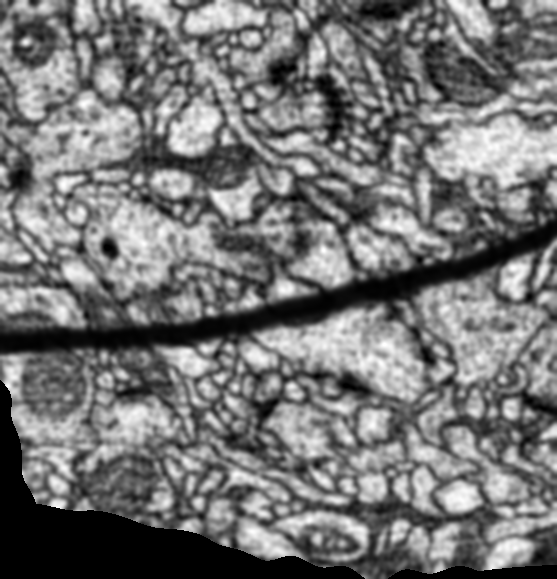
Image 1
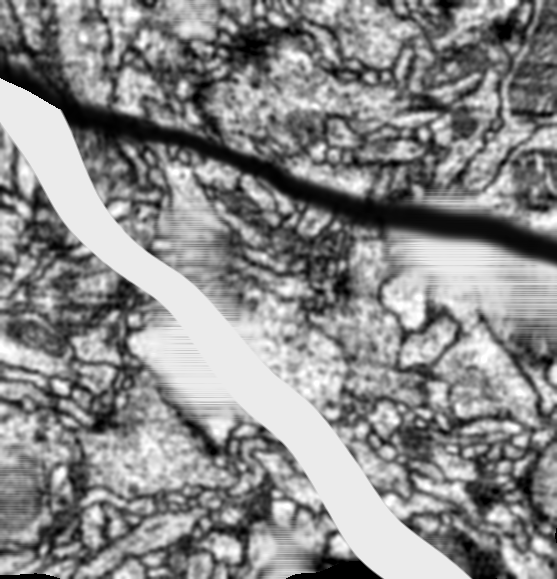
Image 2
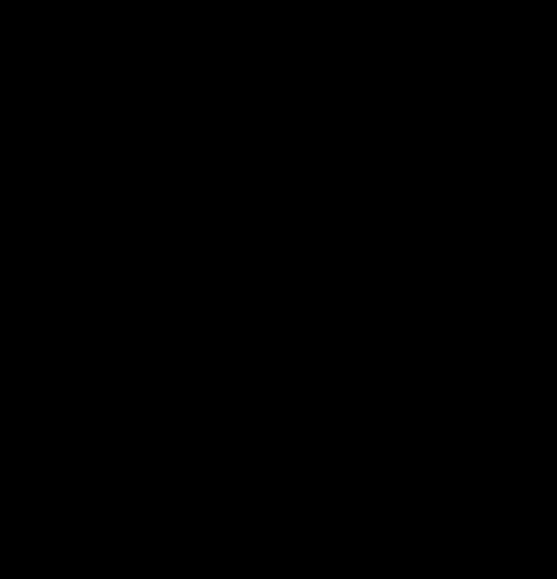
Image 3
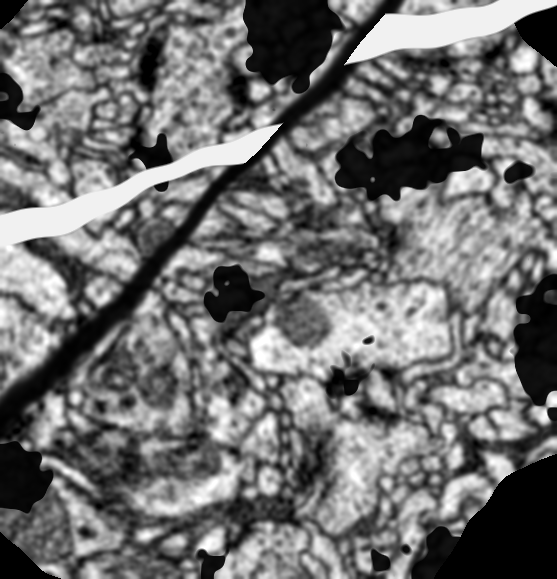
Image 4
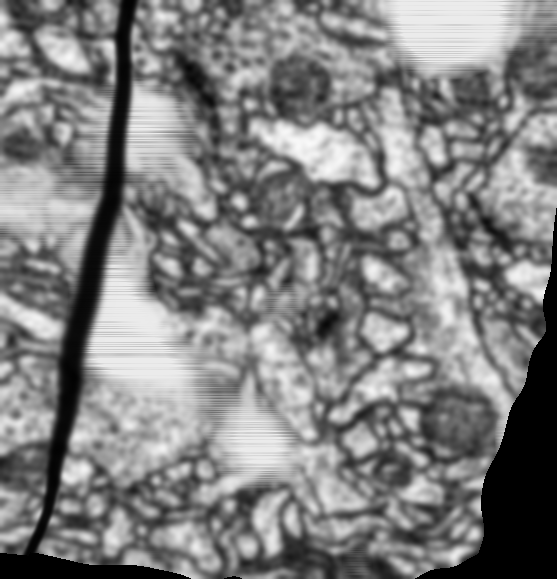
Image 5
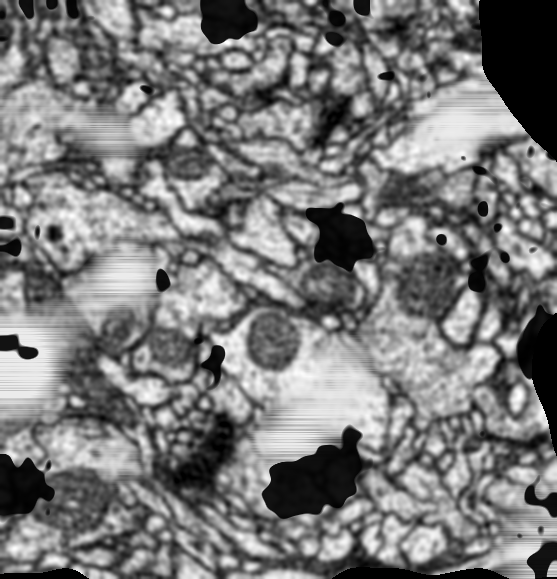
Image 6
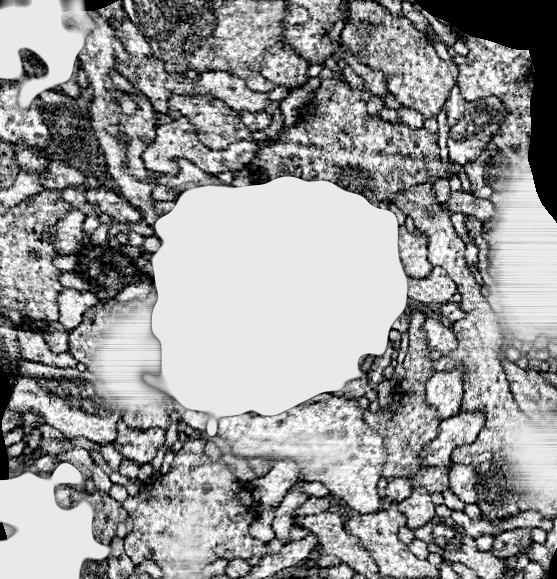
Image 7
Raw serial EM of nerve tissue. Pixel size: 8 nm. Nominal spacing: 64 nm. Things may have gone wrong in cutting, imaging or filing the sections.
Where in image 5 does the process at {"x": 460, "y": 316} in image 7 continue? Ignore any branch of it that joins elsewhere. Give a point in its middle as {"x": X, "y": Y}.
{"x": 400, "y": 242}

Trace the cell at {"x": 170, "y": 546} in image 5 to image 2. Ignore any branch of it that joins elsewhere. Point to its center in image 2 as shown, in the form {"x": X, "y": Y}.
{"x": 200, "y": 566}

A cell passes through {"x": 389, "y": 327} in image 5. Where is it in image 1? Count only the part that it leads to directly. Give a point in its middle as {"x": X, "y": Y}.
{"x": 515, "y": 279}

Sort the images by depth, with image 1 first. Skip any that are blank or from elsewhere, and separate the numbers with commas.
1, 6, 4, 2, 7, 5

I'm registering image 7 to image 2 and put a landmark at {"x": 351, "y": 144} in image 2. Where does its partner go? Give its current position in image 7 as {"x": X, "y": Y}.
{"x": 409, "y": 199}

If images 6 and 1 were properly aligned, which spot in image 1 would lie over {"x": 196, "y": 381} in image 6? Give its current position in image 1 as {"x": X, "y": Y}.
{"x": 226, "y": 350}

